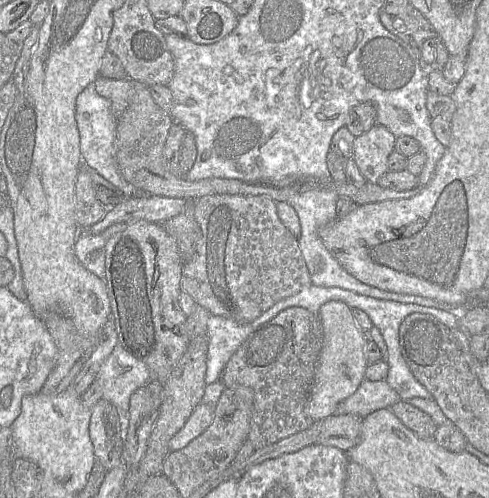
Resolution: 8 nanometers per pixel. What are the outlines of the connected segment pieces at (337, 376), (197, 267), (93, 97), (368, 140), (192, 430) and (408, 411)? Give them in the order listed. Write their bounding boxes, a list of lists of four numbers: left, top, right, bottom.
[[305,300,368,421],[181,194,311,324],[75,84,151,198],[353,124,397,184],[169,403,215,452],[390,400,437,439]]

